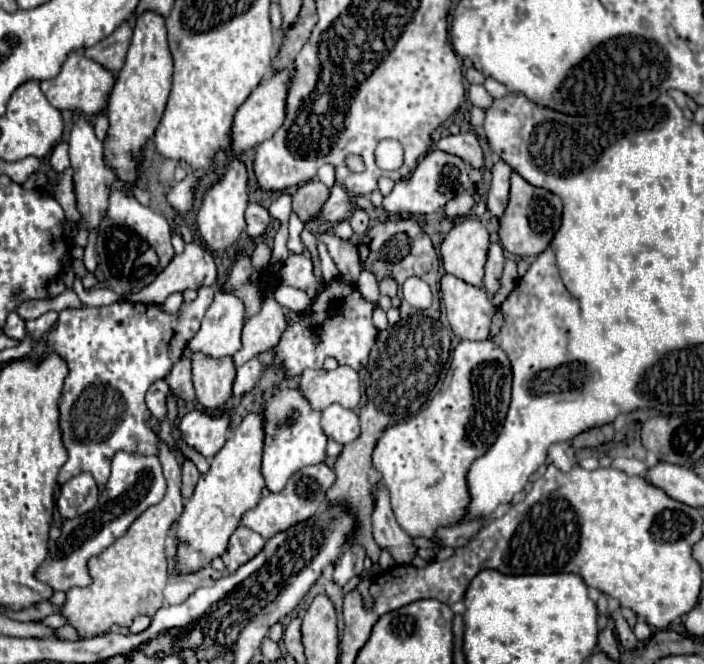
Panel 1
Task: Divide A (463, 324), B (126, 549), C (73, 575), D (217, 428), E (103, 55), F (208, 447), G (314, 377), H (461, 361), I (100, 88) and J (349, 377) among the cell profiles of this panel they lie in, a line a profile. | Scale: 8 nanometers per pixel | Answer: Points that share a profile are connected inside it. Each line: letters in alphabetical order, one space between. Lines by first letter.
A
B
C
D F
E
G J
H
I

